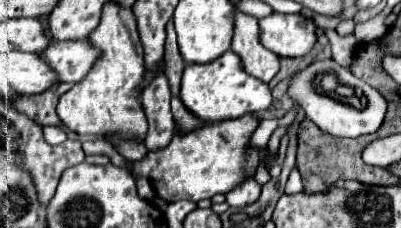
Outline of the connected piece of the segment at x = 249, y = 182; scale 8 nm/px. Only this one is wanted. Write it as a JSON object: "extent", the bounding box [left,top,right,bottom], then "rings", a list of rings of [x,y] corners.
{"extent":[225,177,261,207],"rings":[[[247,177],[235,189],[231,189],[225,197],[231,207],[247,207],[255,203],[259,195],[261,195],[261,185],[253,177]]]}

